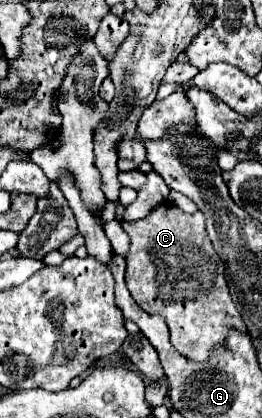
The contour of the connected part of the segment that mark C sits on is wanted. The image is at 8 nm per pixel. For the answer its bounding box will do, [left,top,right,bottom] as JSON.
[122,203,246,363]

